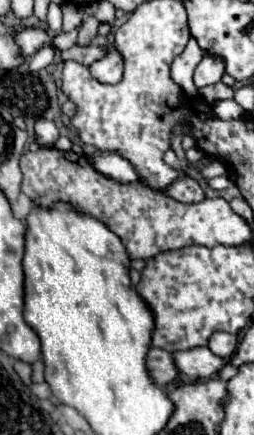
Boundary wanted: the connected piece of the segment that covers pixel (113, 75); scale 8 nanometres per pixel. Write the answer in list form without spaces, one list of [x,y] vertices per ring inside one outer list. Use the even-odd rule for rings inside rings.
[[[106,47],[104,57],[94,61],[88,69],[90,69],[92,77],[102,83],[118,83],[122,79],[124,61],[122,61],[122,55],[116,47]]]

